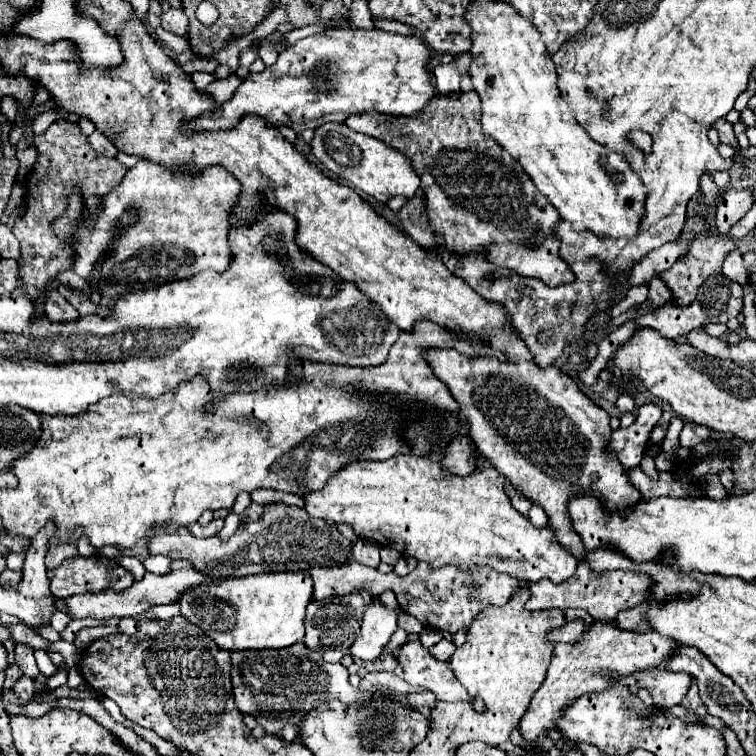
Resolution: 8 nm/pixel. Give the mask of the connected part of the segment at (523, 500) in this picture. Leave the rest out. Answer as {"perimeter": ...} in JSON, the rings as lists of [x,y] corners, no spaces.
{"perimeter":[[[505,482],[505,494],[511,498],[511,502],[513,502],[513,506],[515,506],[515,510],[519,510],[521,514],[525,514],[527,516],[527,512],[529,512],[529,508],[531,508],[531,500],[525,496],[525,494],[521,494],[511,482]]]}

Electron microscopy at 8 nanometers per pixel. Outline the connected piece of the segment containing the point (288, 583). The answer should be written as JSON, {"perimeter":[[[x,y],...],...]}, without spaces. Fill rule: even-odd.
{"perimeter":[[[307,570],[299,572],[265,572],[255,576],[241,576],[241,578],[223,578],[217,584],[201,584],[185,590],[179,596],[181,604],[181,616],[199,626],[203,632],[209,634],[209,638],[215,640],[217,646],[223,650],[263,650],[263,648],[285,648],[291,646],[305,636],[305,608],[313,598],[313,580]]]}

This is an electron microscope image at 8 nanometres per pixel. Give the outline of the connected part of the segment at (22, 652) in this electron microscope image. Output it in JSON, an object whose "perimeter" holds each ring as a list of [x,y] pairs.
{"perimeter":[[[17,644],[13,662],[21,668],[21,672],[23,672],[27,678],[35,680],[35,678],[39,676],[39,668],[37,668],[37,664],[35,664],[33,648],[29,648],[29,646],[25,646],[25,644]]]}

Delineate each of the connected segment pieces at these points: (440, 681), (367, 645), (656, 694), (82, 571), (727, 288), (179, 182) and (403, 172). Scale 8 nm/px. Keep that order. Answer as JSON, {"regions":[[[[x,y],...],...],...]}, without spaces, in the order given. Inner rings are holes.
{"regions":[[[[419,640],[407,642],[401,648],[397,662],[405,672],[407,684],[431,690],[437,700],[441,702],[469,700],[469,694],[465,694],[465,688],[459,684],[449,664],[433,660],[429,650],[423,648]]],[[[373,600],[373,604],[367,608],[367,614],[363,614],[361,634],[349,646],[349,654],[363,662],[379,658],[383,646],[387,644],[387,640],[395,630],[397,630],[397,612],[385,608],[383,604],[379,604],[379,600]]],[[[649,668],[649,670],[643,670],[643,672],[635,672],[627,678],[617,678],[617,682],[625,684],[625,686],[647,688],[651,692],[651,696],[655,698],[653,704],[669,710],[685,698],[685,694],[691,686],[691,674],[671,672],[667,668],[663,668],[663,670]]],[[[75,556],[65,560],[59,568],[49,570],[49,580],[53,596],[67,598],[83,592],[127,590],[133,582],[133,574],[117,560],[105,556]]],[[[711,276],[709,280],[703,282],[703,286],[699,288],[699,294],[697,294],[695,302],[691,302],[691,306],[679,308],[679,306],[665,304],[665,306],[657,308],[655,312],[647,312],[647,314],[643,314],[643,316],[635,318],[635,320],[625,322],[625,324],[623,324],[621,328],[617,328],[613,334],[609,334],[607,338],[603,338],[603,340],[599,342],[599,354],[597,354],[597,358],[591,362],[589,368],[585,368],[585,370],[579,372],[579,380],[581,380],[583,384],[593,384],[593,382],[599,378],[601,368],[611,360],[611,354],[615,352],[615,348],[617,348],[619,344],[627,342],[629,338],[633,338],[633,334],[635,334],[637,330],[641,330],[641,328],[653,328],[653,330],[657,330],[661,336],[675,340],[675,338],[685,336],[685,334],[691,332],[693,328],[699,328],[699,326],[703,326],[703,324],[707,324],[707,322],[723,322],[723,324],[725,324],[727,320],[737,318],[737,316],[741,314],[741,310],[743,310],[743,286],[739,286],[737,282],[727,280],[725,276]]],[[[139,160],[139,164],[125,174],[125,178],[117,186],[117,190],[113,190],[111,194],[107,194],[103,198],[103,204],[99,206],[99,212],[97,212],[97,220],[91,218],[89,226],[79,226],[75,222],[83,214],[83,200],[77,190],[71,196],[67,214],[63,218],[57,218],[53,230],[55,230],[55,234],[61,234],[61,238],[73,238],[77,234],[77,244],[75,244],[77,258],[75,258],[73,270],[85,280],[89,280],[101,254],[105,254],[103,286],[99,290],[103,294],[103,306],[107,306],[109,298],[139,292],[147,284],[157,286],[157,284],[165,284],[165,282],[173,282],[173,280],[183,280],[183,278],[189,278],[207,268],[217,270],[217,272],[227,270],[229,264],[233,262],[233,252],[227,242],[227,234],[231,230],[233,206],[239,204],[239,192],[241,192],[239,180],[231,172],[227,172],[223,166],[207,166],[201,172],[191,172],[183,166],[183,172],[181,172],[181,170],[173,170],[163,164],[151,162],[151,160]],[[127,208],[137,210],[139,220],[133,226],[129,226],[127,230],[123,230],[119,240],[115,242],[115,224],[121,218],[121,210],[127,210]]],[[[327,122],[315,130],[313,138],[313,154],[317,160],[325,164],[327,170],[331,170],[337,178],[347,180],[355,188],[363,190],[365,194],[373,196],[379,202],[387,202],[393,196],[405,196],[413,198],[419,188],[419,176],[415,174],[411,160],[403,156],[399,150],[391,148],[383,140],[377,140],[367,134],[353,132],[351,128],[335,122]]]]}

